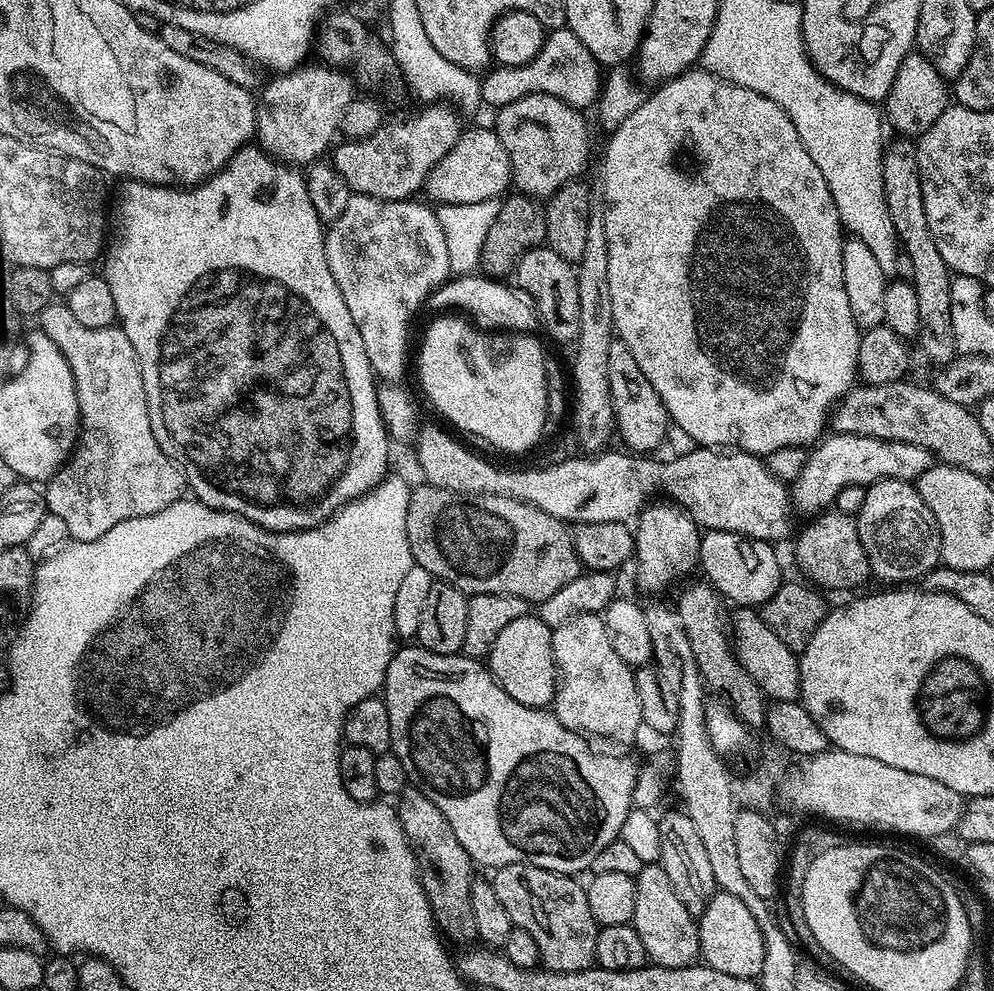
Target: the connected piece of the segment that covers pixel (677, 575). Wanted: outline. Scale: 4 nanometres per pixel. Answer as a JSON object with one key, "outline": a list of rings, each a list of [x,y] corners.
{"outline":[[[656,498],[653,499],[646,507],[640,512],[640,515],[635,517],[634,520],[634,535],[635,535],[635,555],[634,560],[637,561],[636,564],[636,584],[644,592],[664,592],[668,587],[671,586],[675,580],[683,581],[685,578],[683,576],[688,576],[693,571],[694,573],[698,568],[698,557],[700,555],[700,538],[702,535],[702,529],[699,524],[694,522],[694,518],[690,518],[690,514],[685,508],[681,508],[679,504],[667,499],[667,498]]]}

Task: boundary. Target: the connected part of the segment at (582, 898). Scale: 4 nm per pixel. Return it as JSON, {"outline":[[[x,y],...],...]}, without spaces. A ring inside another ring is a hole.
{"outline":[[[511,864],[505,868],[497,868],[491,873],[490,879],[494,894],[498,896],[498,901],[502,902],[513,925],[526,930],[526,934],[530,934],[534,942],[538,942],[540,962],[547,971],[581,972],[593,967],[596,959],[598,925],[594,914],[590,914],[590,902],[585,885],[576,881],[579,879],[562,872],[535,868],[529,864]]]}

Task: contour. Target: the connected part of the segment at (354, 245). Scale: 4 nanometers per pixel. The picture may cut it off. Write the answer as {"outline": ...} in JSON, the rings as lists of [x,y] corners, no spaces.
{"outline":[[[354,194],[350,202],[346,202],[346,211],[327,229],[324,237],[326,262],[330,266],[330,274],[334,274],[334,282],[338,282],[338,290],[342,290],[342,298],[346,298],[346,310],[350,310],[350,318],[354,318],[354,326],[358,326],[358,334],[362,334],[362,346],[366,346],[366,358],[370,358],[370,366],[377,377],[384,382],[400,382],[404,376],[404,367],[408,364],[408,327],[412,324],[412,315],[425,307],[428,297],[440,287],[450,276],[450,258],[447,254],[446,238],[443,237],[442,226],[437,213],[427,203],[415,204],[415,199],[379,200],[373,196]]]}

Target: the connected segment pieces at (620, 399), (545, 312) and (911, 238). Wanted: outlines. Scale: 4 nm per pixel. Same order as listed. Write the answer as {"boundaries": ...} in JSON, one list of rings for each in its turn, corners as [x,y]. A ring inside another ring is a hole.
{"boundaries":[[[[613,339],[610,346],[610,366],[608,367],[608,381],[610,382],[610,394],[612,395],[612,408],[616,411],[615,431],[624,439],[623,447],[633,454],[652,454],[659,444],[667,441],[670,431],[668,411],[658,398],[658,390],[638,370],[638,362],[634,360],[634,354],[620,341]]],[[[550,247],[532,248],[526,254],[522,254],[522,258],[516,264],[514,284],[535,305],[543,331],[548,331],[558,343],[571,345],[578,334],[578,278],[570,261],[562,258],[562,254]]],[[[896,138],[893,144],[891,141],[881,155],[880,165],[890,222],[894,222],[896,239],[902,245],[906,260],[908,256],[908,264],[912,267],[910,282],[916,287],[918,294],[920,348],[926,359],[933,360],[933,365],[943,366],[957,355],[954,330],[950,322],[950,286],[953,273],[946,266],[946,262],[942,262],[942,254],[938,254],[934,234],[930,234],[930,226],[926,222],[926,206],[922,198],[915,143],[908,138]]]]}

